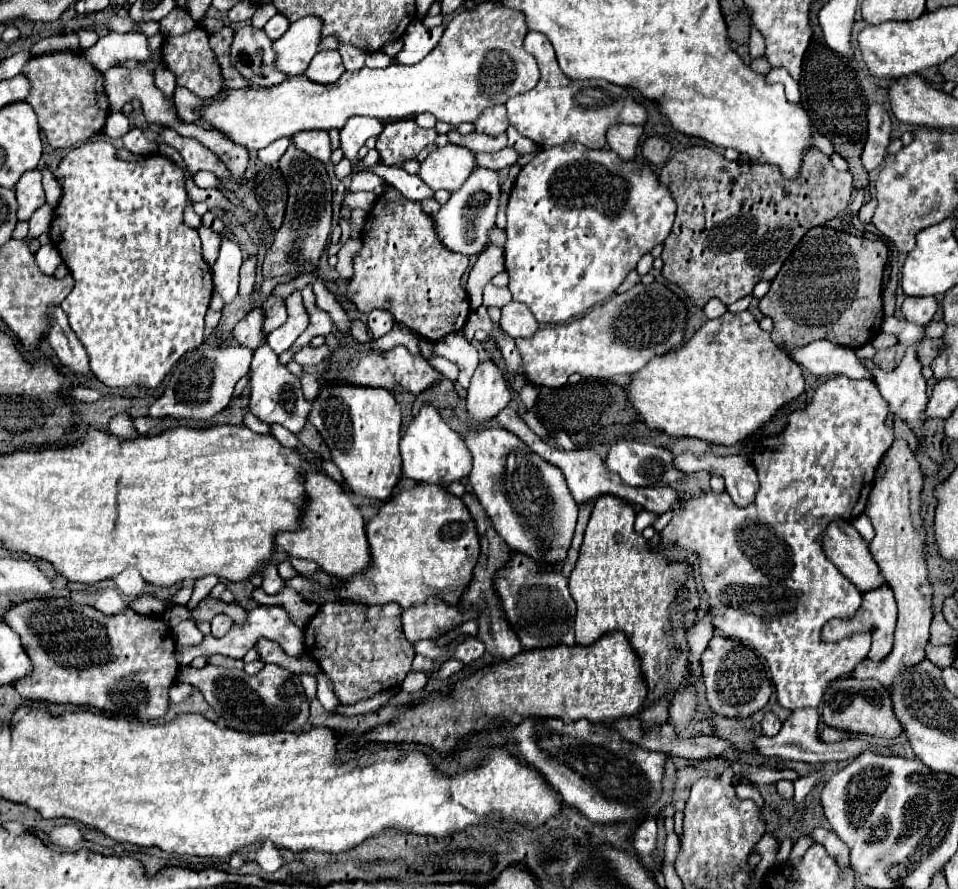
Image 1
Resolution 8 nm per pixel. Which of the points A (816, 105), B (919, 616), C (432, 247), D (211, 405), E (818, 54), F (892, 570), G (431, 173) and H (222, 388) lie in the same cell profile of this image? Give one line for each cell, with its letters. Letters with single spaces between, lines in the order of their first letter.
A E
B F
C
D H
G

